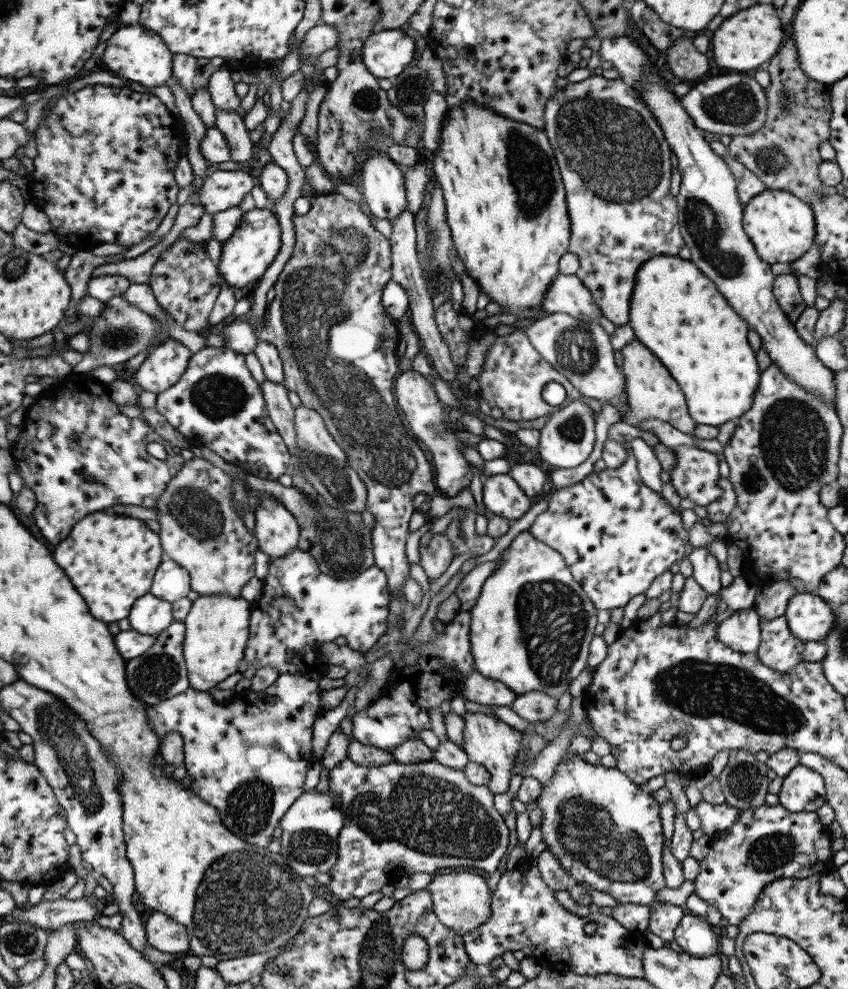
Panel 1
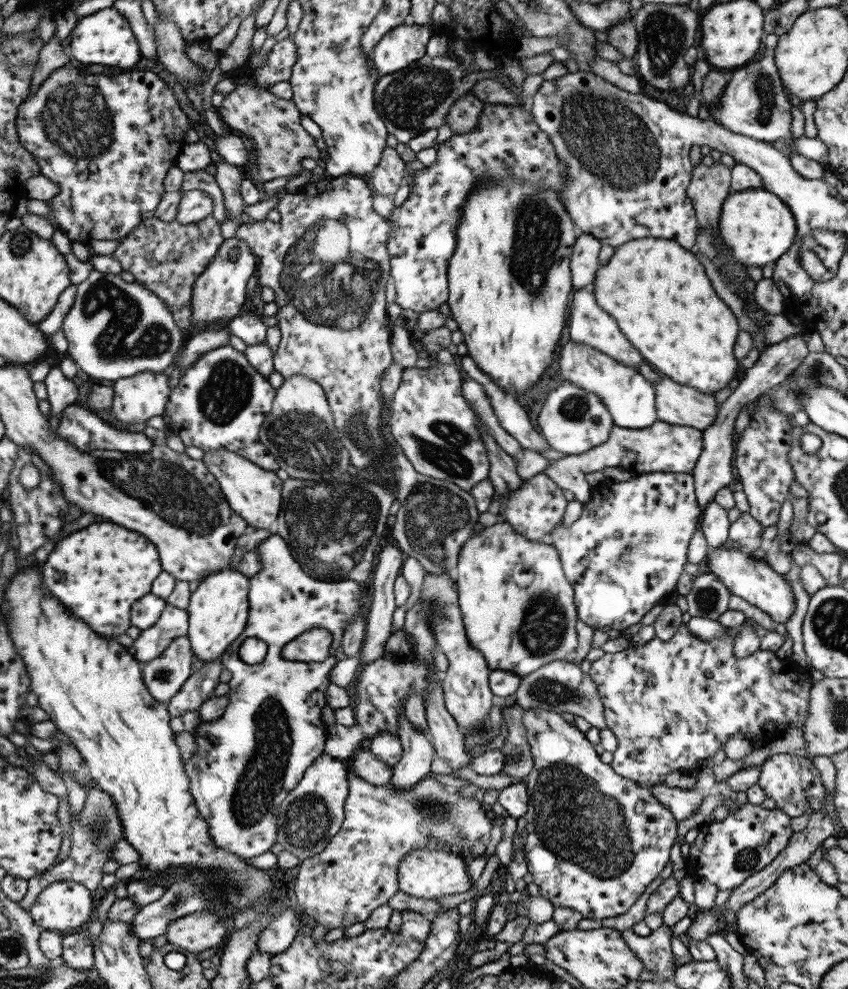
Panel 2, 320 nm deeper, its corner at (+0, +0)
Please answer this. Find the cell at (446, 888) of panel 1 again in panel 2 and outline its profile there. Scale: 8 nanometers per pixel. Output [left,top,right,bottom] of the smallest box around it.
[397,847,472,900]

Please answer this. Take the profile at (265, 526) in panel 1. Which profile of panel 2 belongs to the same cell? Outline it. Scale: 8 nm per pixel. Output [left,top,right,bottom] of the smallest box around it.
[202,449,282,532]

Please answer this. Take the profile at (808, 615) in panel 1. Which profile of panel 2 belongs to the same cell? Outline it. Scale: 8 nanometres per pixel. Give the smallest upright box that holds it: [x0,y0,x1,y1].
[707,544,795,624]

